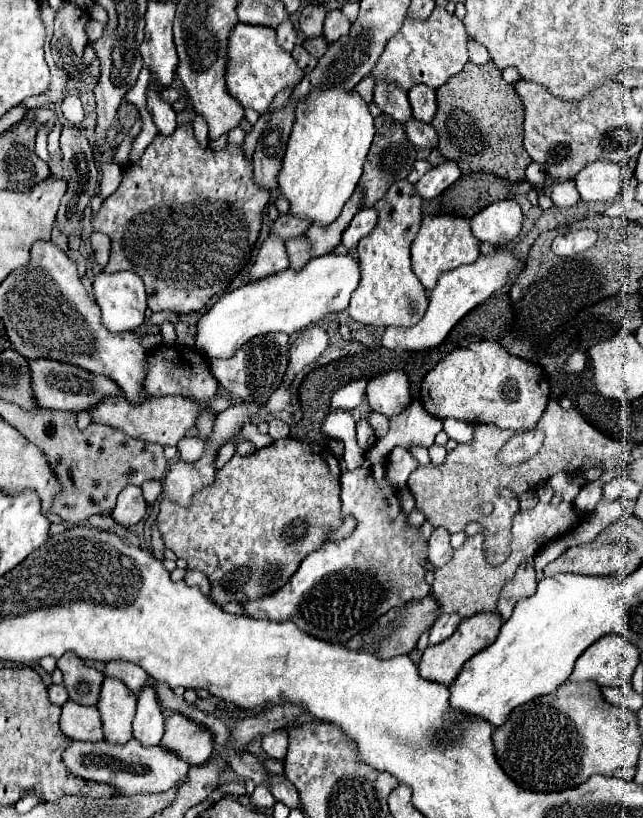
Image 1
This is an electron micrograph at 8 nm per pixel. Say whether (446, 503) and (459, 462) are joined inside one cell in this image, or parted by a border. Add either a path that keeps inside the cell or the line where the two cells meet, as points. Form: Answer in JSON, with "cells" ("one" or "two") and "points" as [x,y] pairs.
{"cells":"one","points":[[447,482]]}

